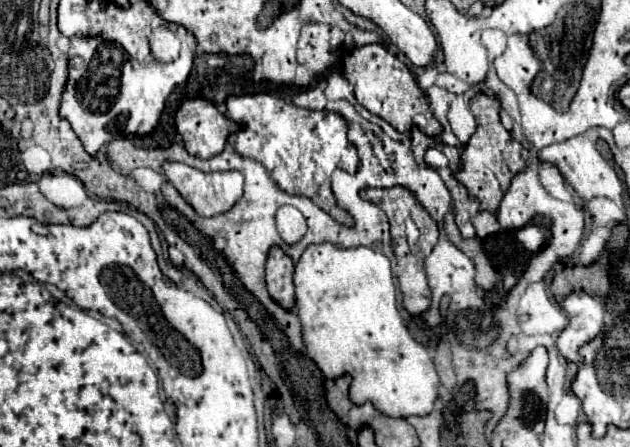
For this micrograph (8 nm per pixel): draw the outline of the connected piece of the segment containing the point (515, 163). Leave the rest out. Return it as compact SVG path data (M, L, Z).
M477 93L471 99L471 113L477 119L477 131L473 133L473 137L463 149L463 155L461 155L463 169L457 171L455 179L469 191L471 197L479 201L483 211L489 211L495 215L505 191L509 189L513 175L525 169L525 161L521 159L521 145L511 137L511 133L499 121L499 101L495 97Z

